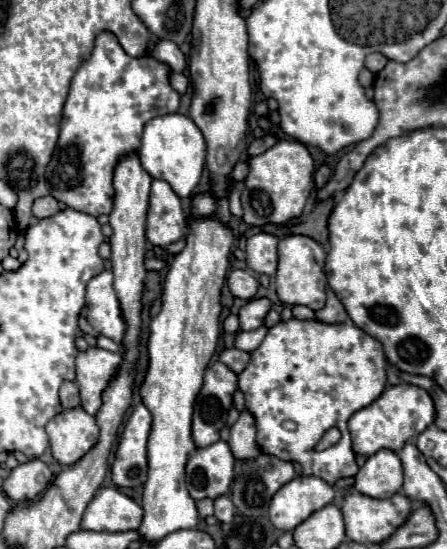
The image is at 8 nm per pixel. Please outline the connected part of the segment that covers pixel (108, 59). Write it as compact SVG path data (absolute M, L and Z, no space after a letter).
M101 33L97 37L91 57L71 81L63 107L59 143L47 165L49 193L57 201L93 217L111 213L113 167L125 153L141 147L143 125L151 117L175 113L179 107L179 93L171 89L167 73L169 67L151 55L137 59L125 55L115 35Z

